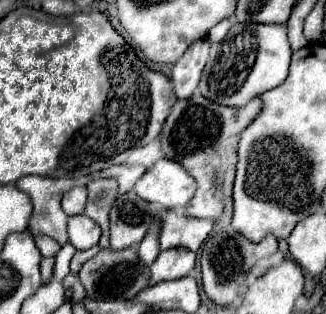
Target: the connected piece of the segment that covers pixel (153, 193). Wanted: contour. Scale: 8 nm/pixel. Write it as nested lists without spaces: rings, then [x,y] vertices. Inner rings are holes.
[[[161,158],[137,180],[135,192],[147,200],[165,206],[167,210],[185,208],[195,194],[195,180],[175,160]]]

